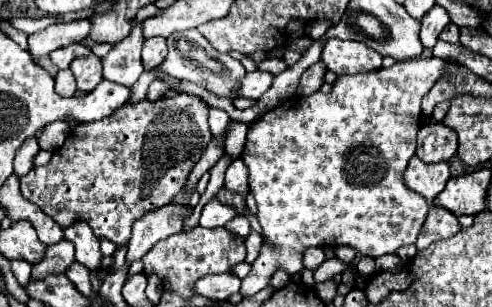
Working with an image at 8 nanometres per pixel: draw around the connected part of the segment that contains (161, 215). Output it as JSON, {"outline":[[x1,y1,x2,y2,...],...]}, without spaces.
{"outline":[[171,202,167,206,161,206,143,218,139,218,133,226,133,236,127,244,127,262,141,260,151,246,155,246,159,240,165,240,173,234,179,234,183,228,183,220,193,210,187,204]]}

